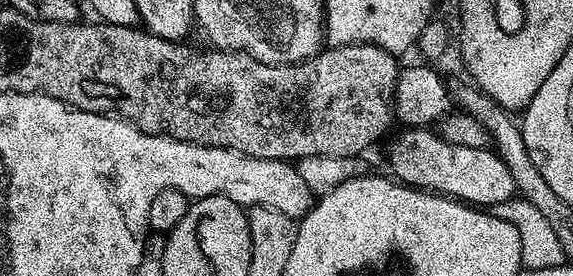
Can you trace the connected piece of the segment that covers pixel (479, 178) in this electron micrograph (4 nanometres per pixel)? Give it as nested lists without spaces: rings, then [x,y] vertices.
[[[406,127],[390,143],[390,171],[397,182],[419,191],[428,191],[469,203],[479,209],[492,209],[496,204],[515,198],[516,192],[512,175],[504,165],[502,158],[486,147],[465,147],[452,145],[441,134],[424,127]]]

